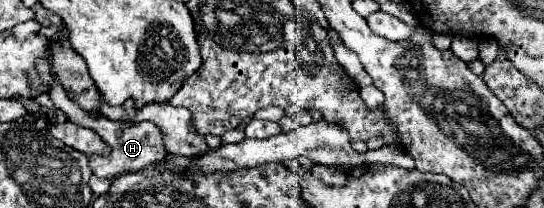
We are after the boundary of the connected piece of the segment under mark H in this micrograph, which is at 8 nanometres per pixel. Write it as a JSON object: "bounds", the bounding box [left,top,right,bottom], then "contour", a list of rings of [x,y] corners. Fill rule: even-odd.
{"bounds":[37,59,165,179],"contour":[[[39,59],[37,63],[37,69],[43,77],[43,81],[49,85],[49,97],[51,101],[55,103],[57,109],[61,109],[69,121],[75,121],[77,125],[83,125],[83,127],[89,127],[93,131],[99,133],[99,137],[111,147],[111,153],[109,155],[93,155],[89,157],[89,169],[95,177],[99,179],[115,179],[119,175],[125,175],[125,173],[137,173],[145,167],[149,167],[151,163],[157,163],[159,157],[163,157],[165,147],[163,147],[163,135],[159,133],[157,125],[151,125],[149,121],[141,121],[141,123],[135,123],[135,125],[127,125],[125,121],[109,121],[107,117],[91,117],[89,113],[85,113],[83,109],[79,109],[67,95],[65,95],[65,89],[61,87],[61,83],[51,75],[51,67],[45,59]]]}

